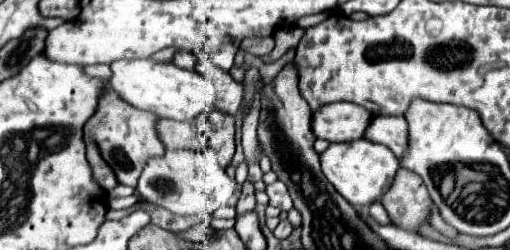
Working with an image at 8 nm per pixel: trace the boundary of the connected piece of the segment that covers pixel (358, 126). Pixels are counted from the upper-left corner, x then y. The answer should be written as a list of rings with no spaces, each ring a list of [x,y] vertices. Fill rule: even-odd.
[[[331,103],[313,111],[311,131],[315,139],[325,139],[329,143],[345,143],[361,139],[371,113],[353,103]]]

